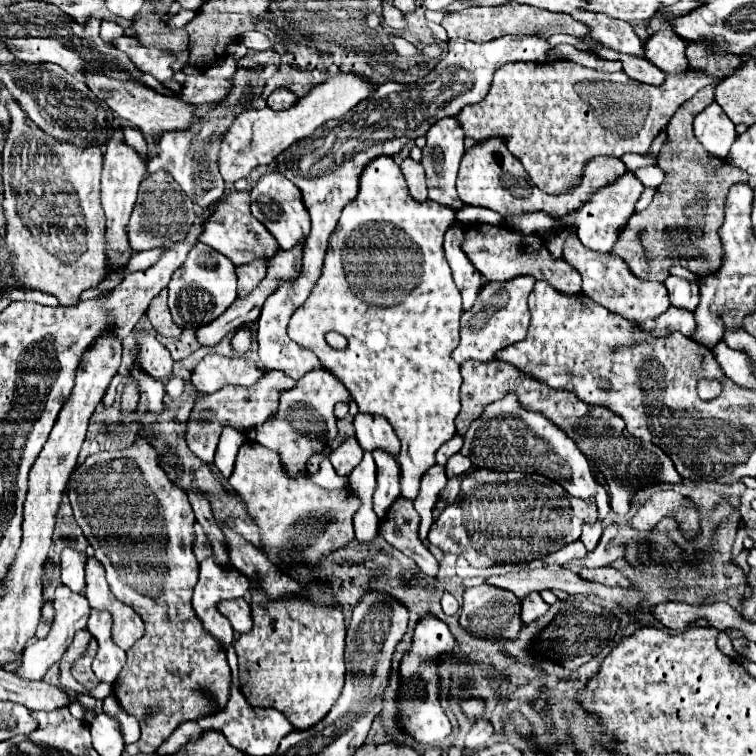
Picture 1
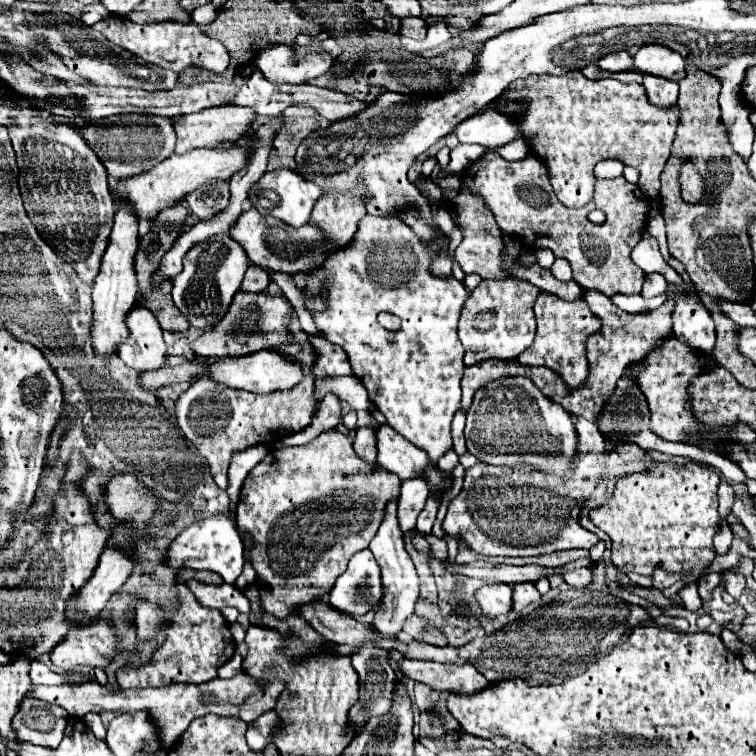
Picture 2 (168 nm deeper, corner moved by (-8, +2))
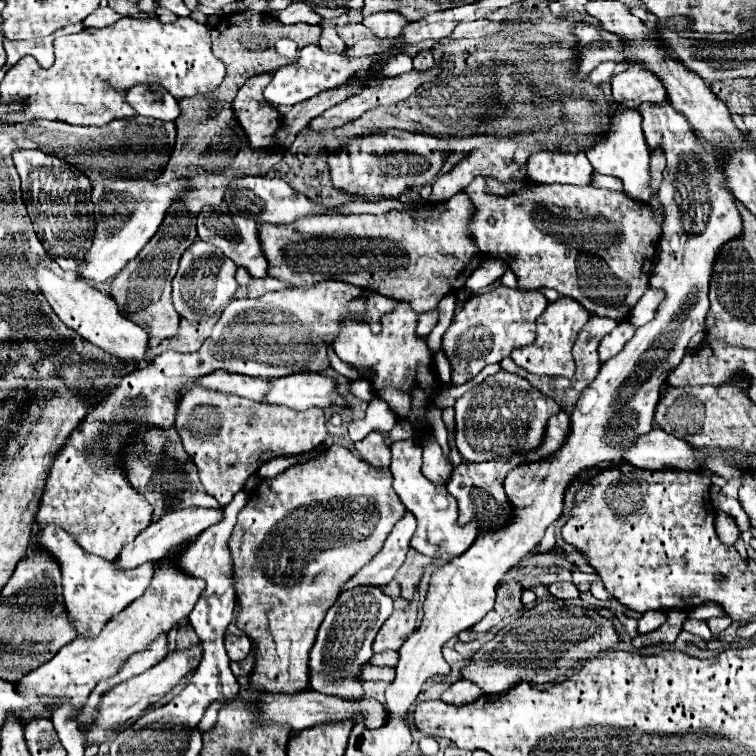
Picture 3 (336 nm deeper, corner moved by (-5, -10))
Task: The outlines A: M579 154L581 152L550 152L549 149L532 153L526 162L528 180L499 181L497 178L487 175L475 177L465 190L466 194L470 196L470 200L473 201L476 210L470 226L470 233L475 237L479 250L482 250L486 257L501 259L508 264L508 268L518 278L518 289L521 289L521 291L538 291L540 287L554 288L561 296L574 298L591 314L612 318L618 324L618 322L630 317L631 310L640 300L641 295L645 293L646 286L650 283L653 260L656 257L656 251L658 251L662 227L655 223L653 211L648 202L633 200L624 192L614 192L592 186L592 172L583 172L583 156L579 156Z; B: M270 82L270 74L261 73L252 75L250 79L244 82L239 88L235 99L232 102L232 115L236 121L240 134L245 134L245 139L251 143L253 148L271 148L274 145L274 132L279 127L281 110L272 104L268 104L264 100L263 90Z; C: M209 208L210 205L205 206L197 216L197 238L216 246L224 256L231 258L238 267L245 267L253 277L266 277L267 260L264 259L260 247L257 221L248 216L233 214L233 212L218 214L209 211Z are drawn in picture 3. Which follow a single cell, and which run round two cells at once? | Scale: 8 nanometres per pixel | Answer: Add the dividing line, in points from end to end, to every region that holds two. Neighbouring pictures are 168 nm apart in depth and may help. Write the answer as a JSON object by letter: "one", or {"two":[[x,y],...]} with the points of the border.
{"A":{"two":[[527,180],[539,183],[559,182],[591,185]]},"B":"one","C":"one"}

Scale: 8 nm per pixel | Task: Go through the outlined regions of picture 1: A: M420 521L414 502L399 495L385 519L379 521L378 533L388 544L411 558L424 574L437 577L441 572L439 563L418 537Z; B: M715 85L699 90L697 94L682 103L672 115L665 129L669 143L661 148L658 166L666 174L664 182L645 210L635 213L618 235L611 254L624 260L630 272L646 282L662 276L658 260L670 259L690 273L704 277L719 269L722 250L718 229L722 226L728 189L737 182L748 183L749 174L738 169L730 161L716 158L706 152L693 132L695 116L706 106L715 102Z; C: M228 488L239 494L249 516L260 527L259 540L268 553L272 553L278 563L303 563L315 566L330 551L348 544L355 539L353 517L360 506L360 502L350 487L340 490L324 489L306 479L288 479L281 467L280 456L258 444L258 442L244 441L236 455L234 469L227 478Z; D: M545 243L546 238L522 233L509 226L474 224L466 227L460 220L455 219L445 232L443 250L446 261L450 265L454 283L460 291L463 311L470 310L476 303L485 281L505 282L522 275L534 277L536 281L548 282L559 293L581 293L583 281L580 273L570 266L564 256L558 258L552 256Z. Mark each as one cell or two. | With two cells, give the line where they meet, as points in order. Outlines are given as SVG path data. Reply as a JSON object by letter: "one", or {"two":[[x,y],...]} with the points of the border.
{"A":"one","B":"one","C":"one","D":{"two":[[466,227],[460,244],[461,249],[485,280]]}}

